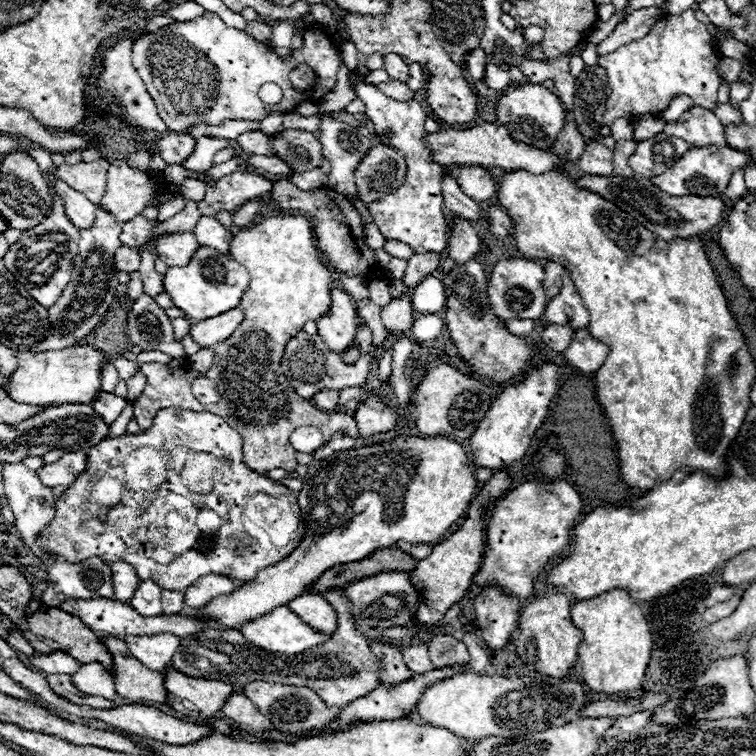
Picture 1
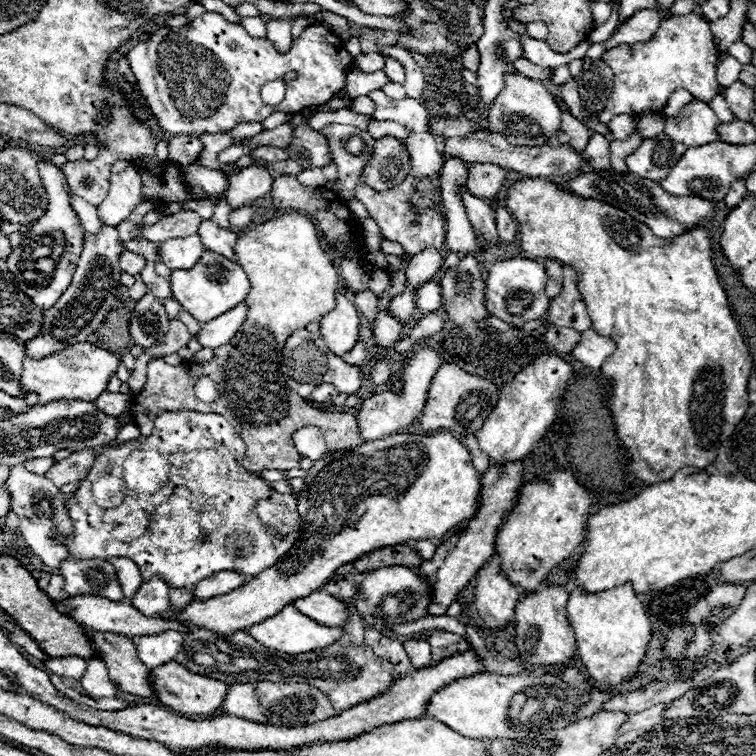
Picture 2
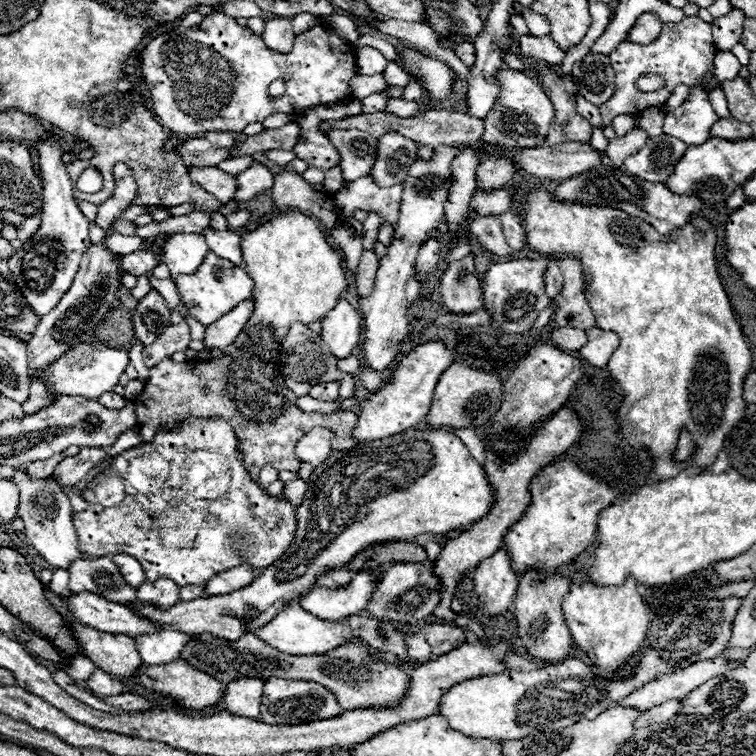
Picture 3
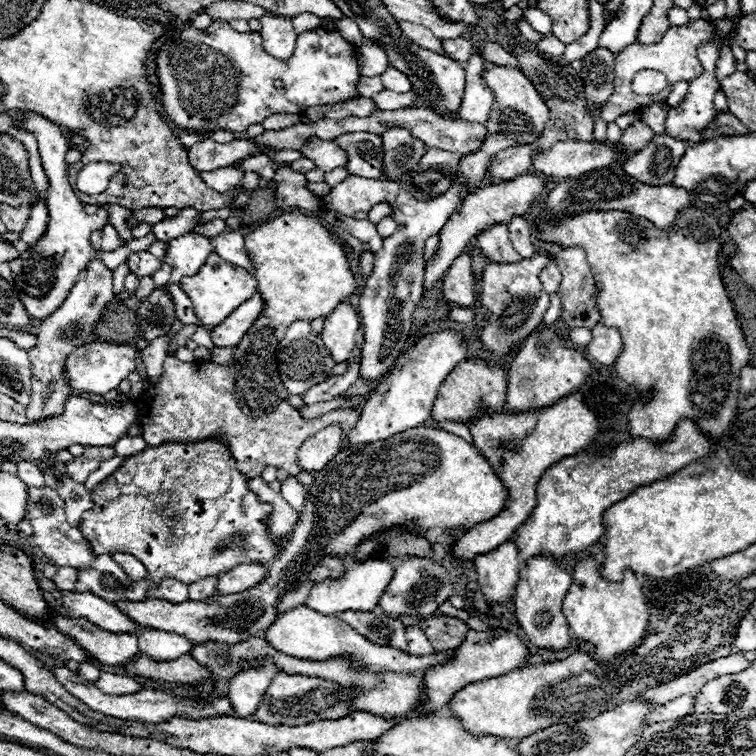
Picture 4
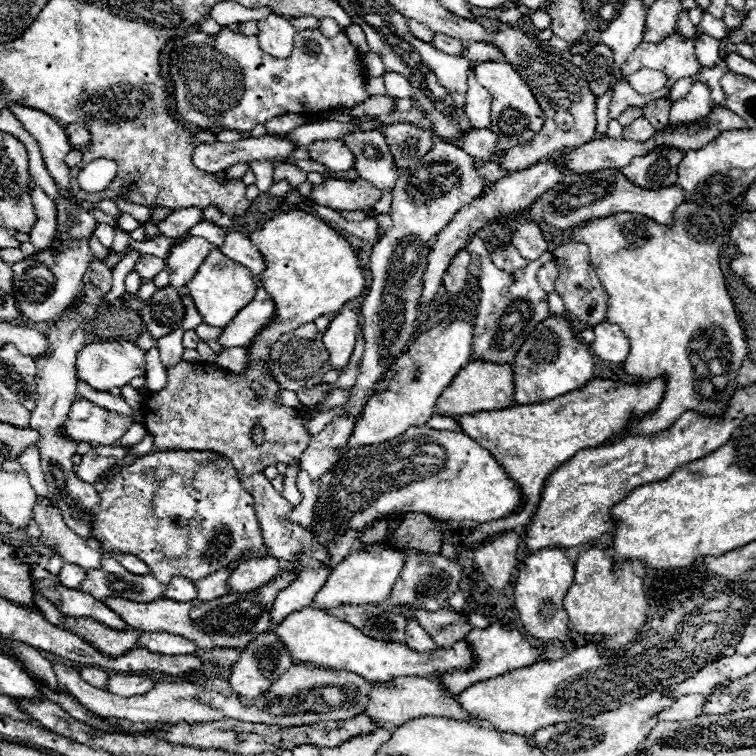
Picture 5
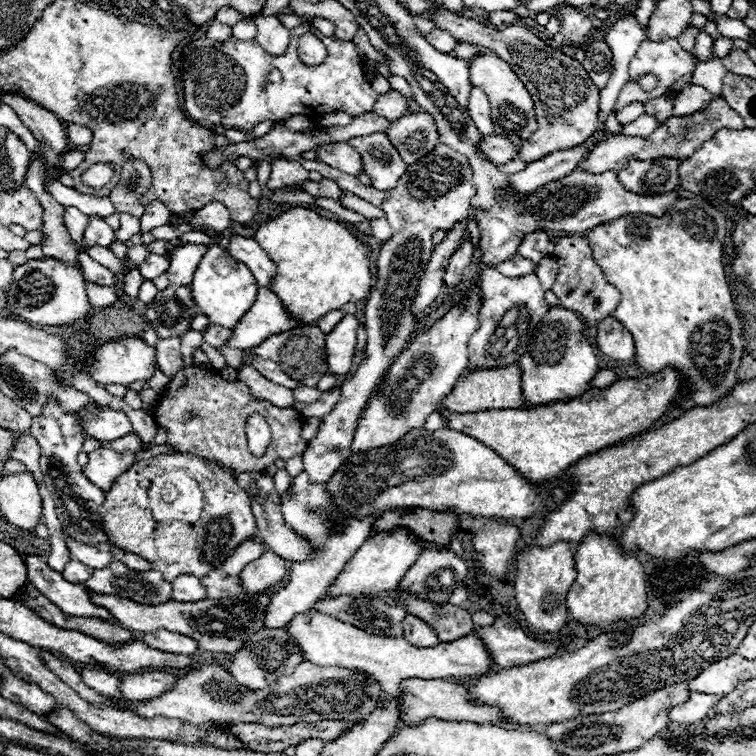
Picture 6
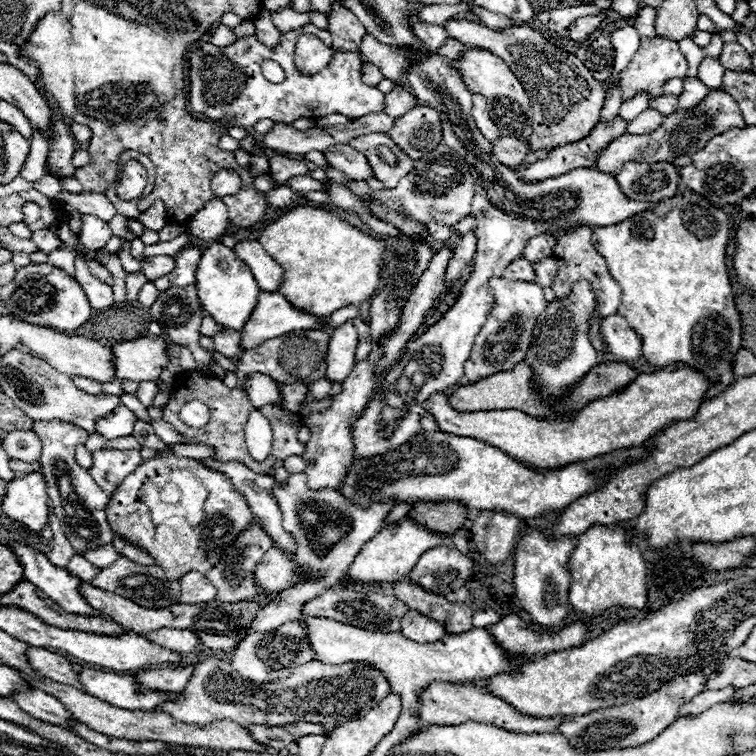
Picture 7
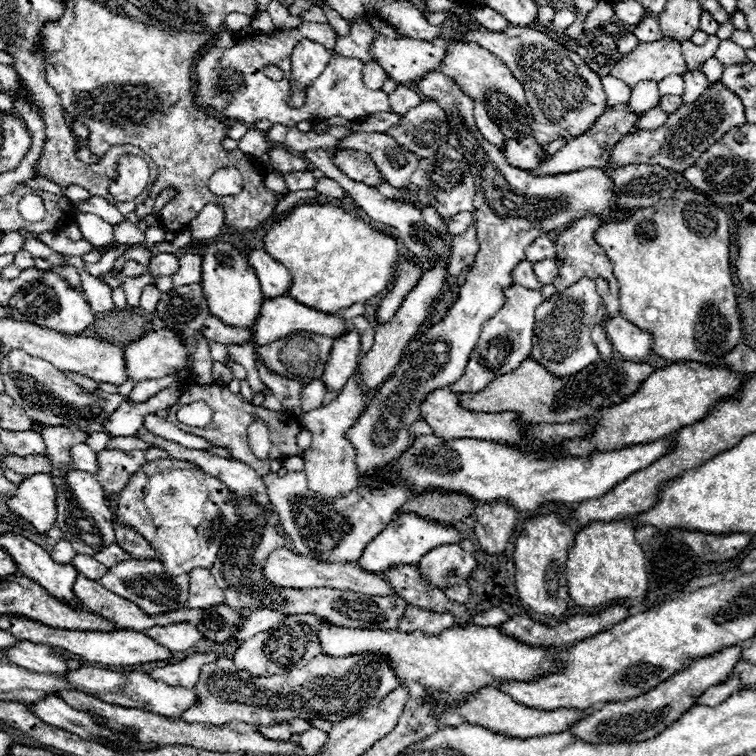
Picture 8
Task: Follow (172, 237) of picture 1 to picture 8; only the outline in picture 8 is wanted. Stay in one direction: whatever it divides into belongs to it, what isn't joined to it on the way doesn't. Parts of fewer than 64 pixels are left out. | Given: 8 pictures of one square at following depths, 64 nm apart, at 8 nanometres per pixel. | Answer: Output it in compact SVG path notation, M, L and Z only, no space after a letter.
M186 252L178 260L180 260L180 268L178 268L178 274L172 274L172 284L174 286L198 284L202 274L202 256Z

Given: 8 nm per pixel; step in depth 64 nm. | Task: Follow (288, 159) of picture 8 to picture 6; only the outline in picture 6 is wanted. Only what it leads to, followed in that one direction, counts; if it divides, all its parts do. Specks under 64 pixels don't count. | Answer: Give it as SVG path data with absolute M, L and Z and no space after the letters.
M278 158L278 160L272 162L272 174L270 174L270 180L268 180L268 188L302 184L306 180L308 180L308 170L304 170L298 162Z

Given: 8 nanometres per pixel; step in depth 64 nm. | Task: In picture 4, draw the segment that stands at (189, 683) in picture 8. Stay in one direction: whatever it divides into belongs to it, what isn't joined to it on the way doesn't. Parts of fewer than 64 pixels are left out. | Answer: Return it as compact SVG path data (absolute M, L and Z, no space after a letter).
M102 672L98 676L98 682L92 682L98 690L102 690L104 694L114 694L114 696L120 696L120 694L134 694L142 688L140 682L136 682L134 678L128 678L128 676L118 676L118 674L110 674L110 672Z

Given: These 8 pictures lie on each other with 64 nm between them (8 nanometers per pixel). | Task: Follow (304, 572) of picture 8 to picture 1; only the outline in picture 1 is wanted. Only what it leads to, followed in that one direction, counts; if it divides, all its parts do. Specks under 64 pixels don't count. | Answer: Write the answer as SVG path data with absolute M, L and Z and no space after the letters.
M210 574L206 578L198 578L198 582L194 582L194 586L188 586L184 590L184 602L192 610L202 610L202 606L206 606L212 598L230 594L234 588L238 588L238 584L234 580Z

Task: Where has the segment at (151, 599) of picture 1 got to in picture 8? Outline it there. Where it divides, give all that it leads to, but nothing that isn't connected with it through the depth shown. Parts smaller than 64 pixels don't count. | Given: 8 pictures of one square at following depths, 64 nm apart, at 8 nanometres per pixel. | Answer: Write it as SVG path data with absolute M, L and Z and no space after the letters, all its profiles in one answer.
M192 570L190 572L190 598L186 600L188 608L210 608L222 604L222 590L216 586L210 570Z

